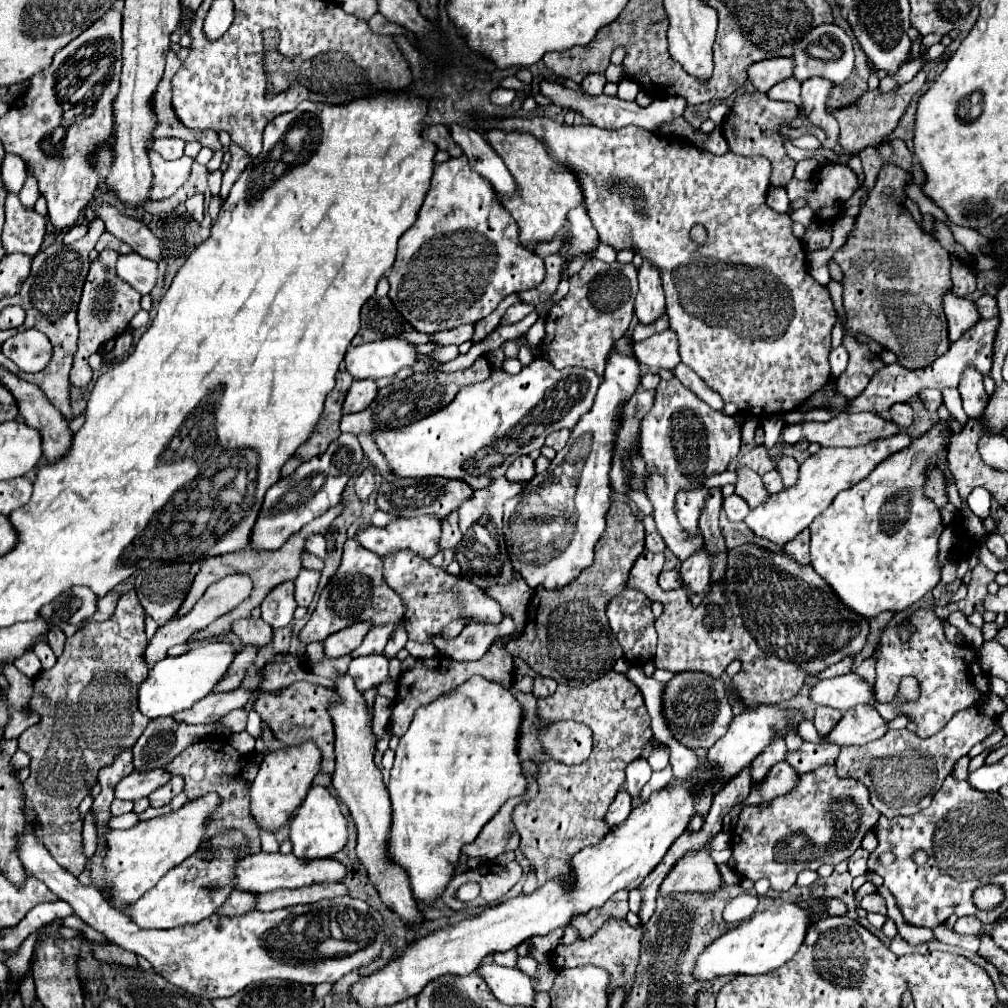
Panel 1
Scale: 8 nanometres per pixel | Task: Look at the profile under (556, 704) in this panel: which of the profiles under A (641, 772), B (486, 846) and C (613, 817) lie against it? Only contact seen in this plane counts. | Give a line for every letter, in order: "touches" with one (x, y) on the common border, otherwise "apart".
A: touches (625, 770)
B: touches (515, 808)
C: touches (609, 806)

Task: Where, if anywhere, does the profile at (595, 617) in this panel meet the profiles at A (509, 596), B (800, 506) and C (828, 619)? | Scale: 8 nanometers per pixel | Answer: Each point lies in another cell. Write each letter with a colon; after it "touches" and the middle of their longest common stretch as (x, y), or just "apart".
A: touches (527, 610)
B: apart
C: touches (631, 567)

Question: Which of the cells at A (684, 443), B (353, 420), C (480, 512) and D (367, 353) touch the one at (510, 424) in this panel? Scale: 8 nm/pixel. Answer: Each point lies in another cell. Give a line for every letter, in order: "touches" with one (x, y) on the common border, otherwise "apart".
A: apart
B: touches (437, 410)
C: touches (489, 484)
D: apart

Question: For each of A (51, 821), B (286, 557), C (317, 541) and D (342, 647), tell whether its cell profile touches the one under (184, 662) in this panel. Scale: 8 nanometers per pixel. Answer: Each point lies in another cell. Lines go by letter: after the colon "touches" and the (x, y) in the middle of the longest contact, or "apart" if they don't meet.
A: touches (137, 695)
B: touches (203, 638)
C: apart
D: apart

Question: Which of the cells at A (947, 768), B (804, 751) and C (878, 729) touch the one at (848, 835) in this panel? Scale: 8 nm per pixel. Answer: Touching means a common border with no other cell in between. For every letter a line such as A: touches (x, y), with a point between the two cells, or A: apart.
A: touches (863, 783)
B: touches (817, 768)
C: apart

